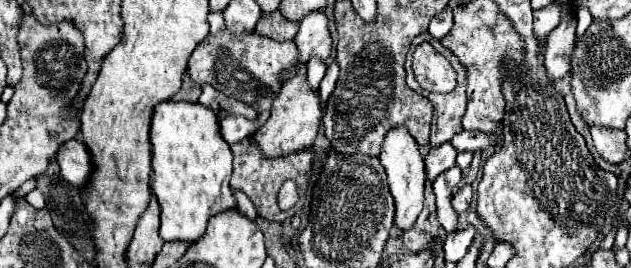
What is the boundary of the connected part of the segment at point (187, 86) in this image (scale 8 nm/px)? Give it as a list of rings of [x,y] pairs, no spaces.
[[[186,72],[184,78],[182,78],[182,88],[180,88],[180,92],[176,92],[170,100],[172,100],[172,102],[178,102],[178,100],[198,102],[198,98],[200,98],[200,90],[202,90],[202,86],[200,86],[200,84],[194,84],[194,80],[190,78],[190,74]]]

